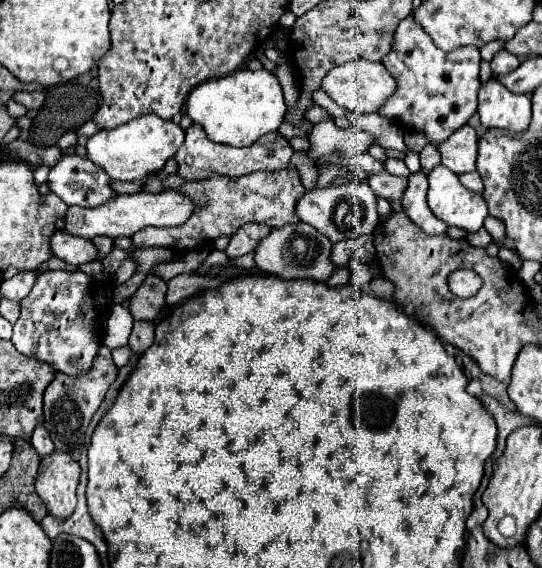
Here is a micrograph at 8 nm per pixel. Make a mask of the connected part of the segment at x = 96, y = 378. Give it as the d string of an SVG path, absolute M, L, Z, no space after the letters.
M102 345L98 349L98 355L94 357L92 369L82 375L64 375L58 373L50 387L46 387L44 393L44 427L50 431L50 437L58 451L66 451L72 455L78 455L84 447L84 435L88 429L88 423L96 409L100 407L108 387L116 381L116 365L112 361L110 349Z

